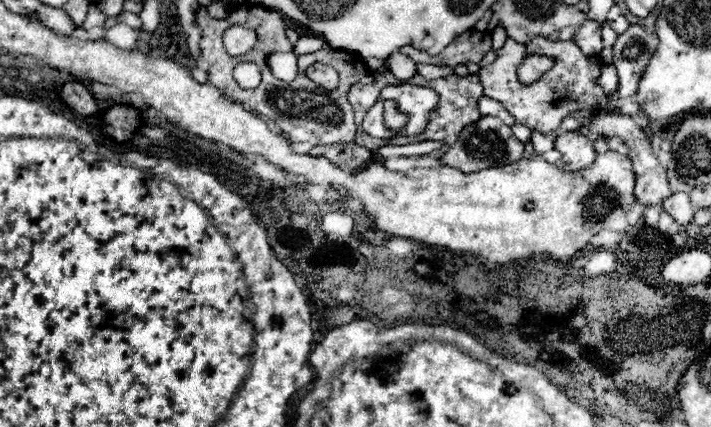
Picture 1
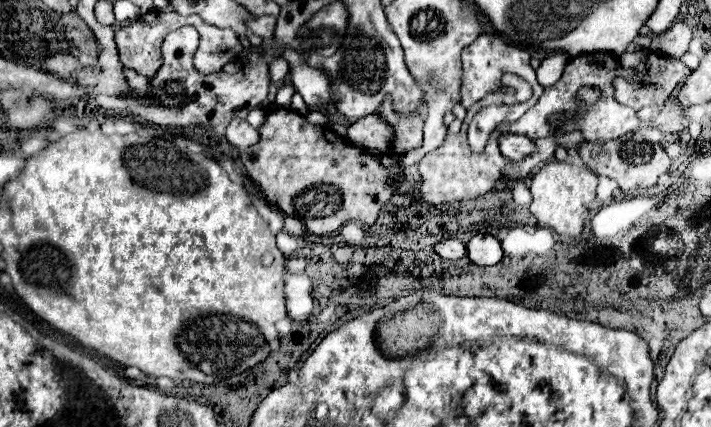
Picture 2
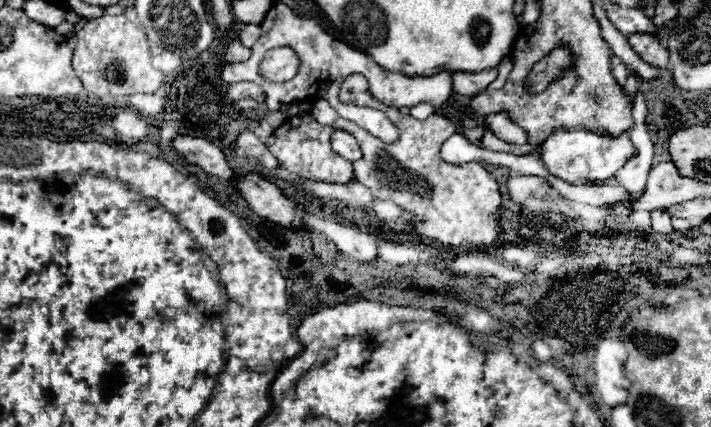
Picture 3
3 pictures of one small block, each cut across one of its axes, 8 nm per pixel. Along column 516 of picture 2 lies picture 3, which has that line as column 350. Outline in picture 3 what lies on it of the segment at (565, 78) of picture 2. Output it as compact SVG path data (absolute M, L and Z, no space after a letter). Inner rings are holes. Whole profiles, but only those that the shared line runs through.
M324 98L314 100L312 116L320 124L342 128L358 140L364 156L362 160L354 162L354 180L368 186L374 198L390 200L396 206L408 210L416 218L412 227L418 234L436 238L438 242L450 246L490 244L496 238L498 210L502 202L498 182L490 176L488 170L484 170L484 166L476 162L452 166L438 154L444 140L456 132L450 120L432 114L426 120L416 122L416 118L402 116L396 108L388 110L388 118L398 128L400 138L394 144L384 144L382 140L368 134L364 128L338 116L338 112ZM452 170L458 172L456 180L450 176Z

